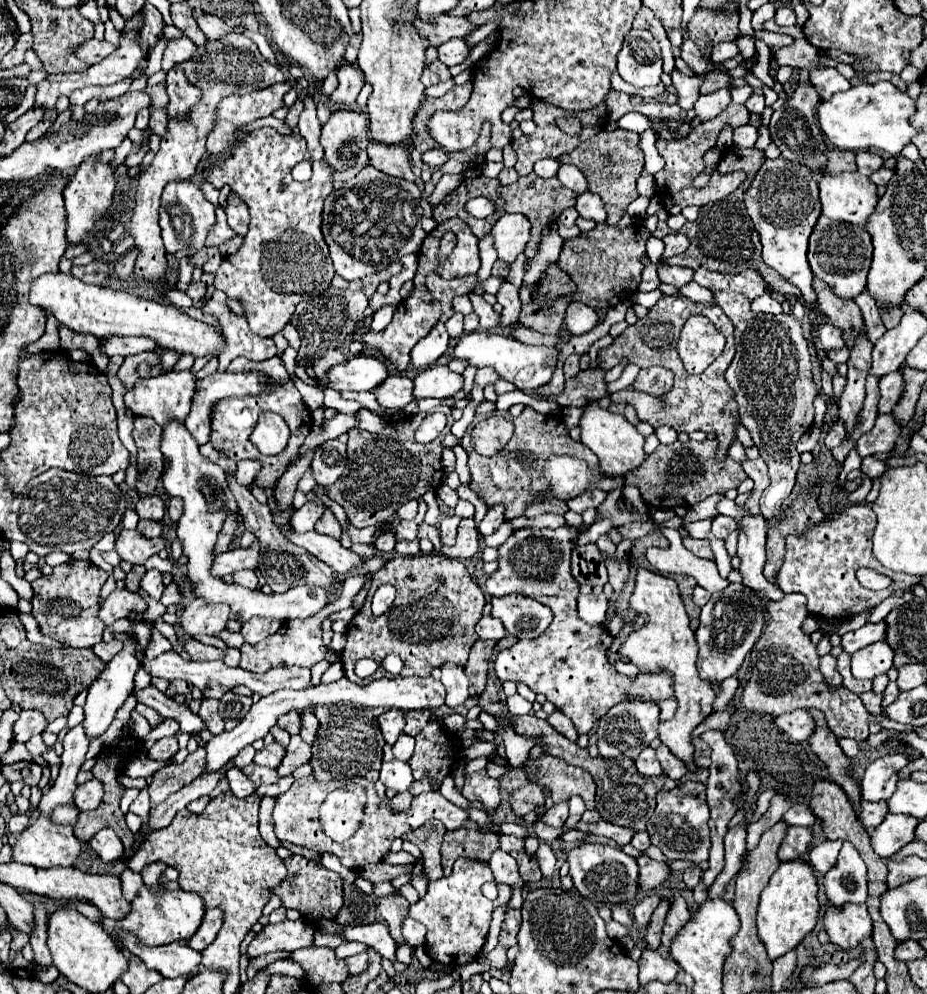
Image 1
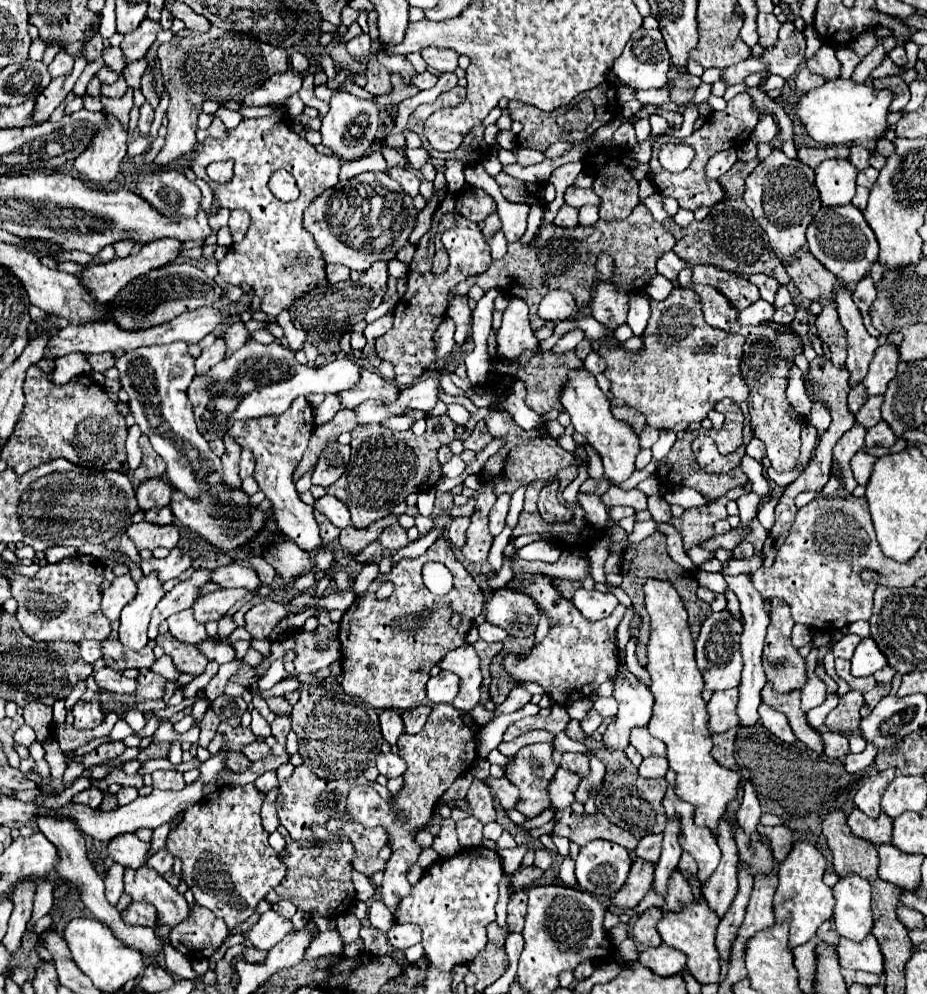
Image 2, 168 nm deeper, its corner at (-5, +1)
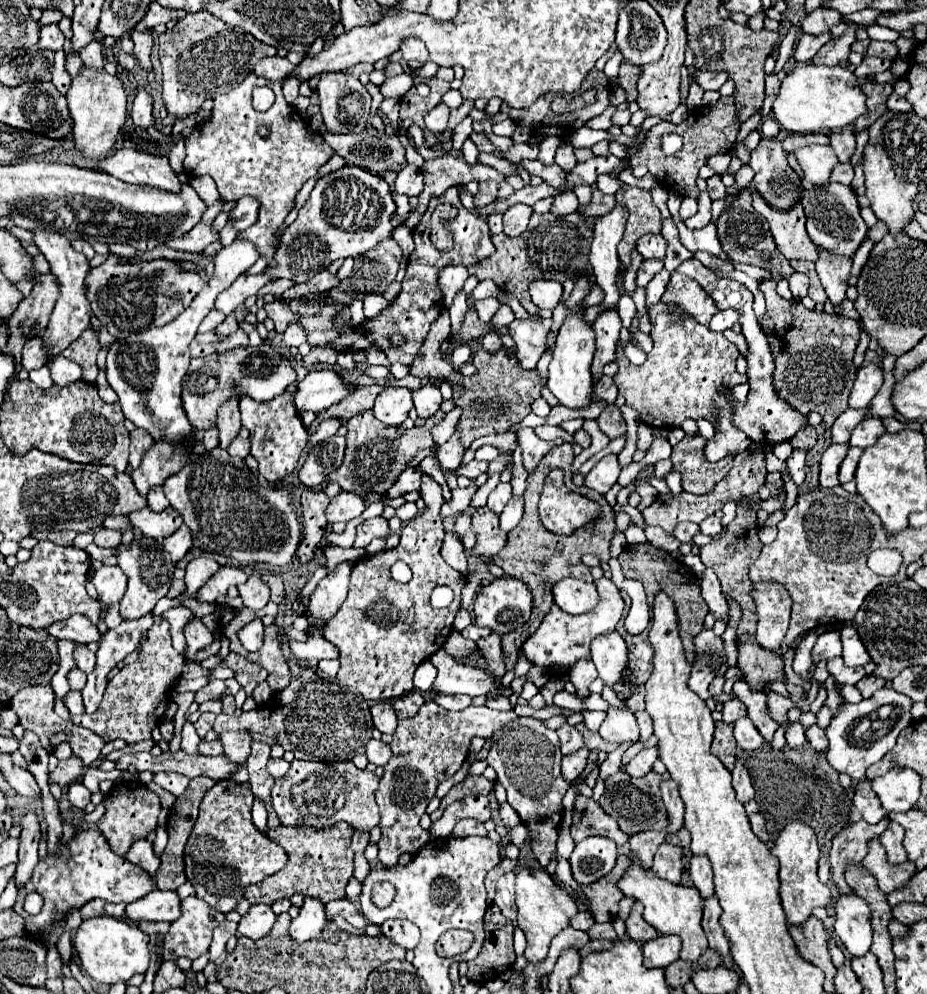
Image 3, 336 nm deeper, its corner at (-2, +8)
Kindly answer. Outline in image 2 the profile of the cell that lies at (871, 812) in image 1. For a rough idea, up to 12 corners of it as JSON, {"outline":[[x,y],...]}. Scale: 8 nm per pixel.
{"outline":[[856,808],[848,816],[854,836],[874,846],[892,838],[892,818],[878,820]]}

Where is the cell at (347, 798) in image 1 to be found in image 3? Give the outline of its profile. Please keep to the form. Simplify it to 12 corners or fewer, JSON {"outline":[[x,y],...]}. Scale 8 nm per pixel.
{"outline":[[427,699],[399,721],[375,803],[379,861],[421,851],[419,827],[473,737],[519,719]]}

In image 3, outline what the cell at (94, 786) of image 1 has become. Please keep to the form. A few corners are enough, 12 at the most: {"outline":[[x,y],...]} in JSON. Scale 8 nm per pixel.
{"outline":[[81,781],[69,785],[71,805],[85,809],[91,803],[91,791]]}

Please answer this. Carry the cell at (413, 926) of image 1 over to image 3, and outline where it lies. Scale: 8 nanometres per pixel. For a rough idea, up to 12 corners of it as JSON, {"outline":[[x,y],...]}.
{"outline":[[391,919],[381,933],[393,943],[415,949],[419,929],[407,919]]}

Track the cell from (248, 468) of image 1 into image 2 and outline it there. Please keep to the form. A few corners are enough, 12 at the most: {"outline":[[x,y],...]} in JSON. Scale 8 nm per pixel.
{"outline":[[242,448],[240,476],[252,476],[254,456]]}

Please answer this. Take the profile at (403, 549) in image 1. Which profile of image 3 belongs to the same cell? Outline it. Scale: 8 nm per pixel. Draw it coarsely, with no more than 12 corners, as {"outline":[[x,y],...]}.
{"outline":[[385,517],[367,519],[357,527],[353,547],[367,547],[375,537],[389,537]]}

